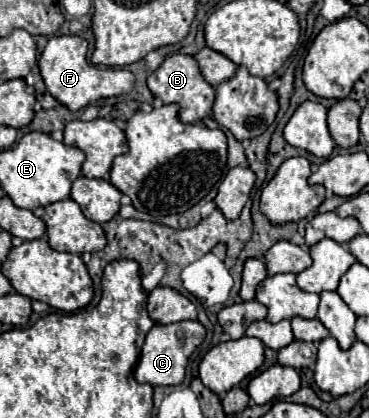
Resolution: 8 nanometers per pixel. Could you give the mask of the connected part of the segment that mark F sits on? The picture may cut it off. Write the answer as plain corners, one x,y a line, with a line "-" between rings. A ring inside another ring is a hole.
51,36
45,50
39,58
39,70
49,94
67,106
69,110
77,112
85,106
109,98
109,96
123,96
133,88
133,74
123,68
97,68
87,64
87,40
81,36

